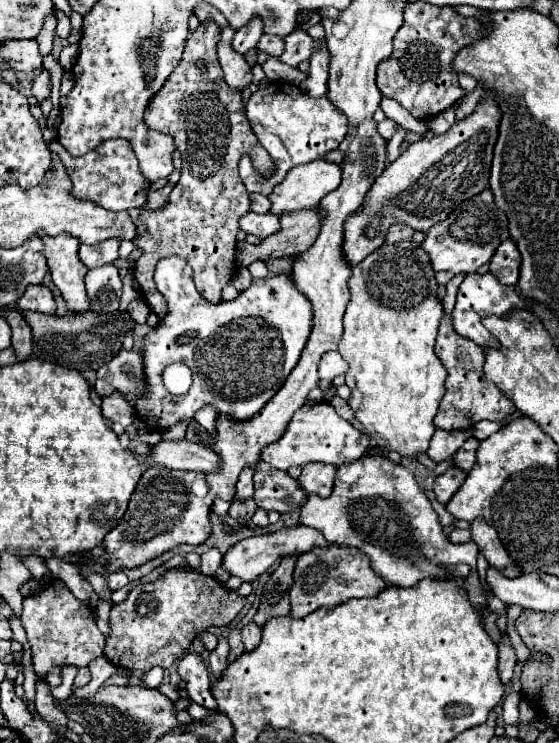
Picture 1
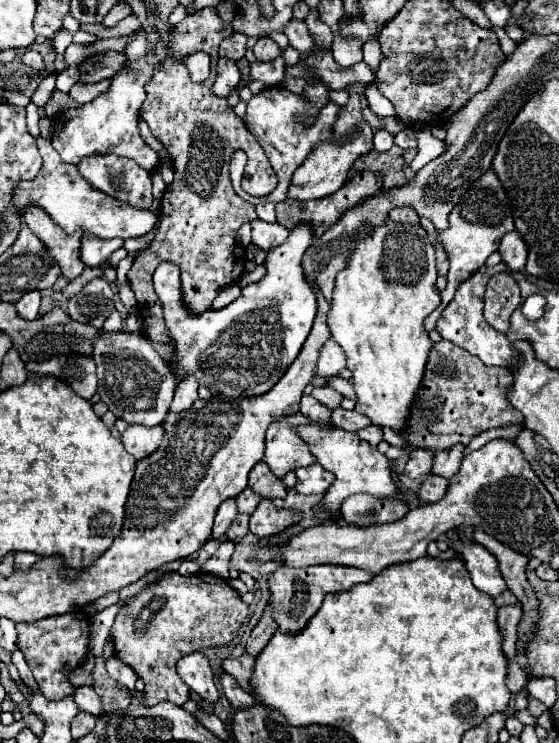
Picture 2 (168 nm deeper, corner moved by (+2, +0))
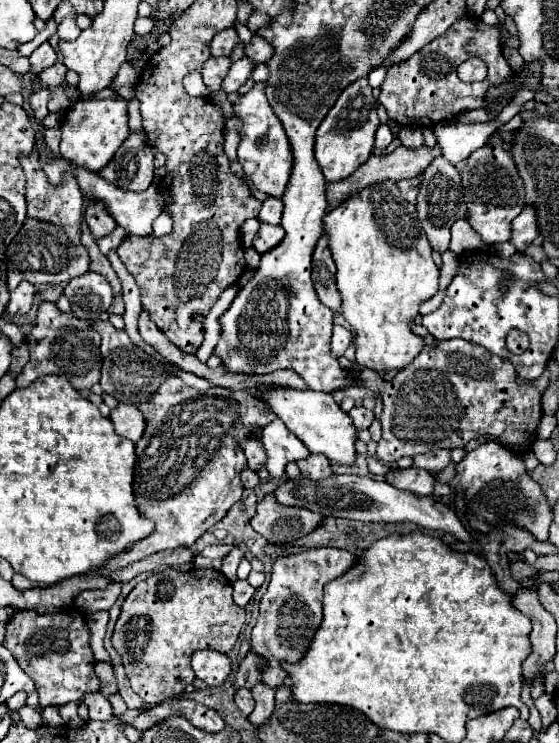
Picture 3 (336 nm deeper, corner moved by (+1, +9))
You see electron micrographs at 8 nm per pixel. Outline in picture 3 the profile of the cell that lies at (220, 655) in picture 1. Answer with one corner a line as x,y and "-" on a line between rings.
241,688
241,690
235,694
235,704
237,704
239,710
243,712
243,716
249,716
249,714
253,712
253,708
255,708
255,700
253,700
251,692
245,690
245,688

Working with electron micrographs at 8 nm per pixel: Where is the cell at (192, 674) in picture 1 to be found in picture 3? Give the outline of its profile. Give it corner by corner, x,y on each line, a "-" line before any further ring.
199,650
191,658
191,666
207,686
217,688
221,686
227,676
231,674
231,660
227,654
221,654
217,650

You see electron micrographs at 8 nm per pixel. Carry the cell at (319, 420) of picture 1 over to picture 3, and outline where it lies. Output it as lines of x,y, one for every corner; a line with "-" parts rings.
275,418
271,424
263,428
263,446
267,452
265,468
273,478
281,478
285,474
287,462
295,462
299,458
307,458
309,450
293,432
287,432
287,426

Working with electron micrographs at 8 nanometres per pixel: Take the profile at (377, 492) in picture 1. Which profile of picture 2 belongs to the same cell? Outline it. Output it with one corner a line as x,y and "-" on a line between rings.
304,395
302,397
300,411
306,417
310,417
310,421
312,421
310,425
298,429
300,437
310,445
310,451
314,453
318,463
324,465
328,471
332,471
334,477
336,477
334,485
326,491
322,503
314,505
314,519
318,519
322,523
322,515
328,515
330,521
338,521
342,517
342,511
340,511
342,509
342,501
346,497
350,497
350,495
356,495
356,493
366,493
366,495
374,495
374,497
382,497
382,499
402,497
398,485
392,479
390,461
386,459
384,453
380,453
368,441
358,439
356,433
348,433
348,431
342,431
342,429
326,431
326,425
332,423
330,421
330,409
326,409
312,395

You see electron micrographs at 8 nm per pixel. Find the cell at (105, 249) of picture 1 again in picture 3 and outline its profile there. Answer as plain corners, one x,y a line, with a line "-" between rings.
89,202
87,210
85,210
85,220
87,220
87,224
91,228
91,234
95,238
103,238
103,236
111,234
115,230
115,226
117,226
113,216
99,202

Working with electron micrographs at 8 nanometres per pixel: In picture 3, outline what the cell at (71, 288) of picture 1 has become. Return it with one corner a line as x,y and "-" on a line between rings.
33,150
31,156
21,156
19,160
21,160
21,166
27,176
27,192
25,192
27,216
47,220
47,222
61,226
67,232
67,236
71,238
71,242
79,244
79,224
83,218
83,198
81,198
79,184
75,184
75,178
67,172
67,176
63,176
63,184
59,184
59,188
55,188
55,184
51,184
47,180
47,174
43,172
43,168
39,168
39,152
37,150

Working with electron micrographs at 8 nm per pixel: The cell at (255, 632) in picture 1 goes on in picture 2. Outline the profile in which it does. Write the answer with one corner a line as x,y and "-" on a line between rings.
242,653
236,659
222,659
222,669
236,677
242,689
248,689
248,679
254,669
254,657
250,657
250,653

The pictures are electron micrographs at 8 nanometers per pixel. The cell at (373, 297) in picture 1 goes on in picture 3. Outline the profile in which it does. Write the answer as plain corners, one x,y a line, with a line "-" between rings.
395,180
375,182
369,188
351,194
325,214
325,234
337,264
337,290
343,298
339,312
357,332
353,340
357,346
357,364
383,374
405,368
423,350
423,338
411,332
409,320
419,314
419,304
429,300
439,284
439,268
431,258
431,246
419,224
415,206
401,196

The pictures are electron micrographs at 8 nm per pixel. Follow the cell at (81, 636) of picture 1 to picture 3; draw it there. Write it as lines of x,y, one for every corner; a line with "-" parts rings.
17,610
7,622
3,646
15,656
19,666
35,682
41,708
83,702
87,692
99,692
99,676
95,676
95,656
89,646
89,628
79,610
37,614
33,610

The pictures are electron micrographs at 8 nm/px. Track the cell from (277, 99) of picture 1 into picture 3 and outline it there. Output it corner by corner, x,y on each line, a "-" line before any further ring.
263,82
253,84
253,88
247,94
239,96
239,100
233,104
233,114
241,120
241,130
239,130
241,142
237,146
237,156
245,168
245,174
255,182
255,188
267,196
279,198
285,192
285,186
289,182
293,154
285,130
279,118
273,114
263,88
265,88

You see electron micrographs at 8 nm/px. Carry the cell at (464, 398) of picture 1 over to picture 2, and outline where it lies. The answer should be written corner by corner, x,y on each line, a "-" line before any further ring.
438,341
434,343
430,357
428,357
428,365
426,365
426,373
424,373
424,381
422,387
418,391
416,397
416,407
412,407
410,411
410,423
408,429
404,433
404,439
414,447
422,447
422,449
430,449
430,451
440,451
440,449
450,449
456,443
464,443
468,445
470,439
486,429
492,427
502,427
508,423
522,423
524,417
518,409
514,409
506,397
506,389
510,387
510,371
506,367
488,367
482,365
482,361
478,361
478,357
466,353
466,349
450,343
450,341

